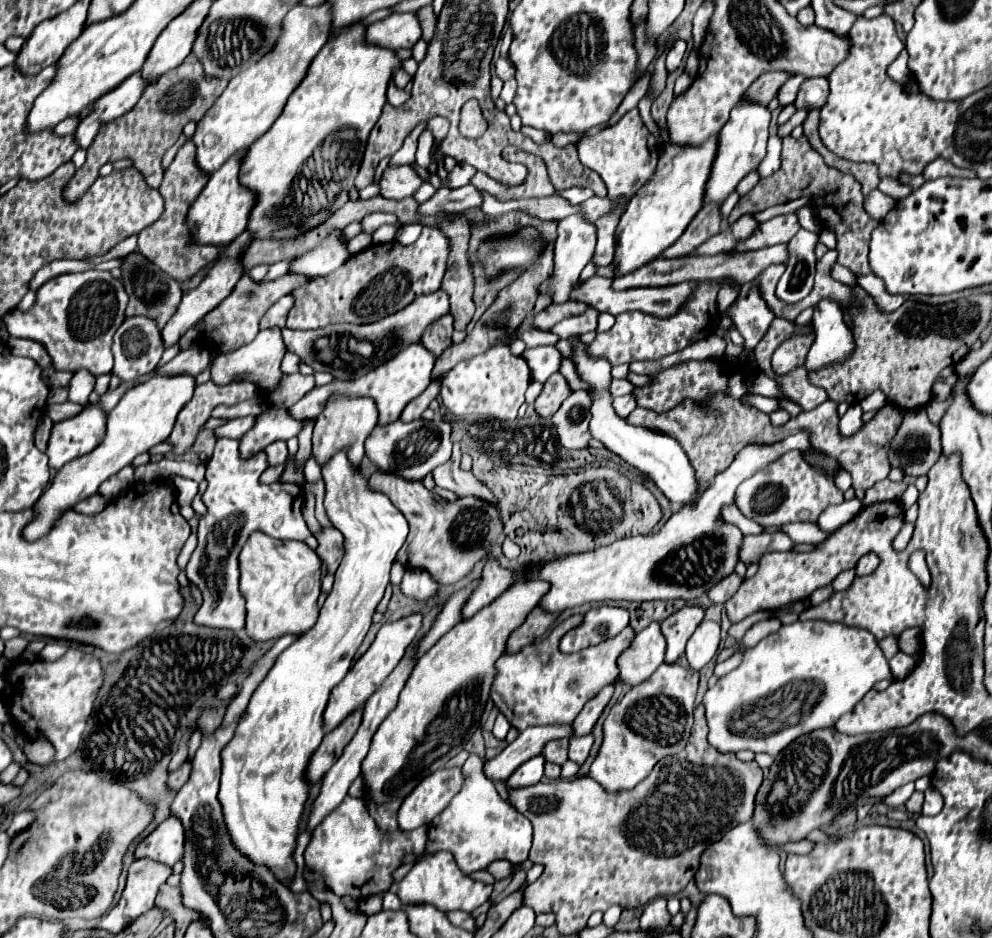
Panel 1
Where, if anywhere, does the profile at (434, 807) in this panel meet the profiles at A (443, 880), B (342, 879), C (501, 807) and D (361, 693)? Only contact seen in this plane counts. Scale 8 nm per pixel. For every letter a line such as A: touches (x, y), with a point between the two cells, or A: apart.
A: apart
B: touches (413, 829)
C: touches (453, 797)
D: apart

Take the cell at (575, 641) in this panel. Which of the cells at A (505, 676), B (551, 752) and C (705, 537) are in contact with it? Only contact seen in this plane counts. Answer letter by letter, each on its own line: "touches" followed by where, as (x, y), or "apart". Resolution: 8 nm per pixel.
A: touches (589, 645)
B: apart
C: touches (608, 602)

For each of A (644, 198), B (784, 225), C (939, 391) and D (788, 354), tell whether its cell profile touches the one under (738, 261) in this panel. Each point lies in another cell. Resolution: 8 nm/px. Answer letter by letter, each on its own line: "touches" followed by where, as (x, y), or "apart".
A: touches (638, 268)
B: touches (761, 247)
C: apart
D: apart

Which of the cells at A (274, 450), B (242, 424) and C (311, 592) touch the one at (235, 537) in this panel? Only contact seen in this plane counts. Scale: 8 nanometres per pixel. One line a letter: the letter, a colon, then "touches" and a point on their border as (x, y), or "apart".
A: touches (267, 457)
B: touches (229, 437)
C: touches (238, 566)

